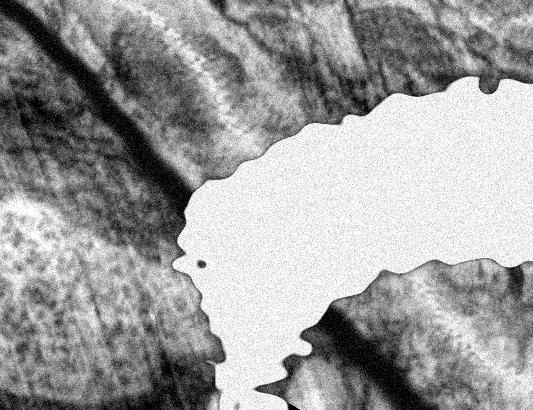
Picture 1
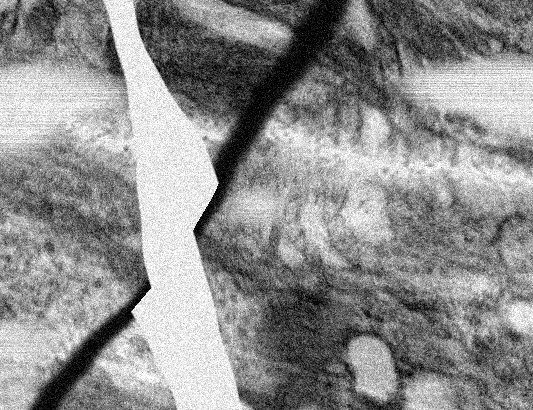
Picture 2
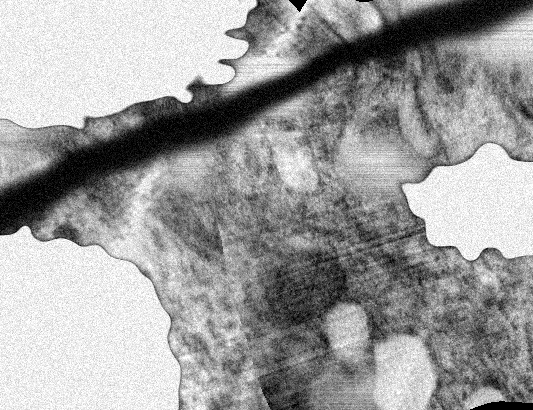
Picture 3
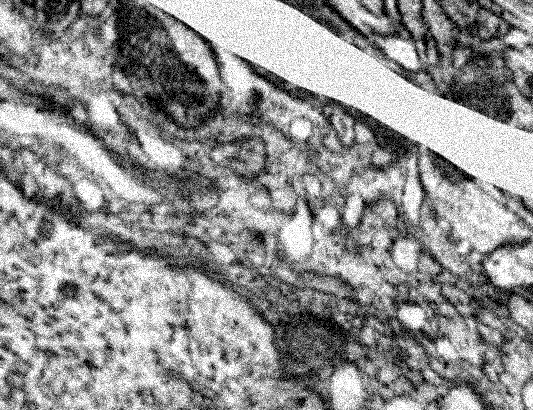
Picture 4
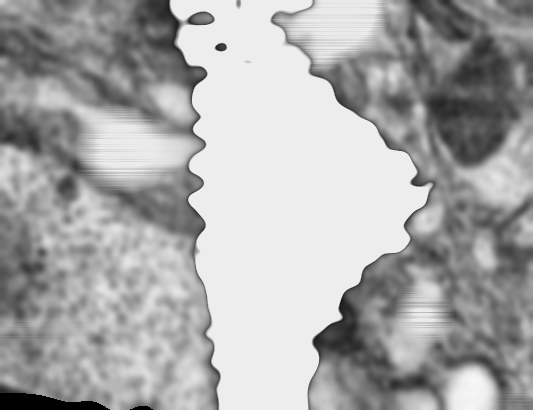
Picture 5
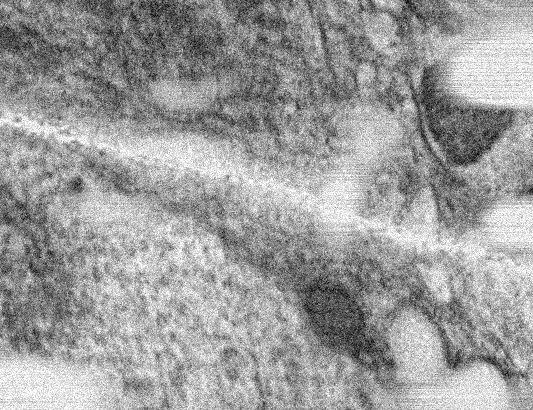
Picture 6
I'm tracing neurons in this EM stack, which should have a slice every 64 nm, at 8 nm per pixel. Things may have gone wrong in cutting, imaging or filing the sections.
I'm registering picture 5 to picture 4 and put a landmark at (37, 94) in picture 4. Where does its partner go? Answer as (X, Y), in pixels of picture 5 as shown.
(49, 71)

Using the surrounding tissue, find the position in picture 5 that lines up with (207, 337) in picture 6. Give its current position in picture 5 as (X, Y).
(198, 335)

